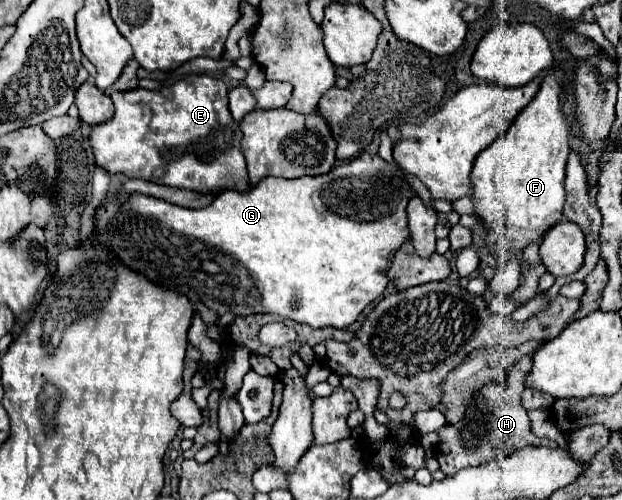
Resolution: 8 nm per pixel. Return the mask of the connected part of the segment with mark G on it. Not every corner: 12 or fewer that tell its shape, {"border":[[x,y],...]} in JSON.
{"border":[[361,153],[205,209],[131,195],[93,239],[219,315],[345,329],[411,239]]}

